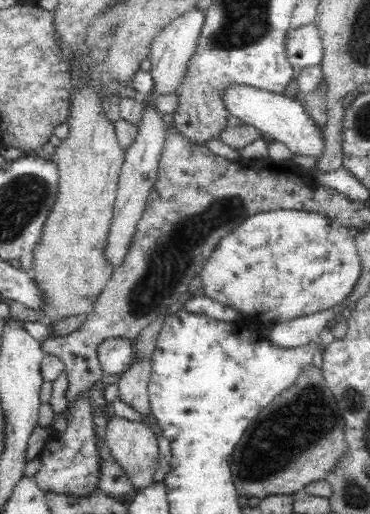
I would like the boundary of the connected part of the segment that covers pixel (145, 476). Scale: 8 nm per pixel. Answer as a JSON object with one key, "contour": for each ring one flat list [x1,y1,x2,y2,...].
{"contour":[[112,417,112,421,108,421,108,429,106,429,106,445,108,445,110,453,114,455,114,459,118,461,118,465,122,467,122,471,126,473,126,477,134,489,142,491,154,483,154,475,156,475,160,463,158,463,158,439,150,427,146,427,142,421,132,423,128,419]]}

